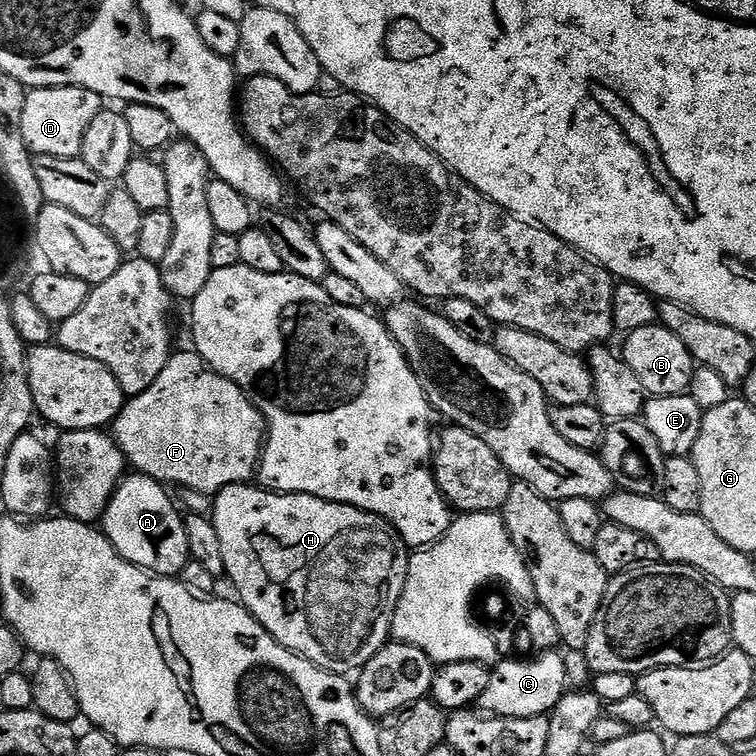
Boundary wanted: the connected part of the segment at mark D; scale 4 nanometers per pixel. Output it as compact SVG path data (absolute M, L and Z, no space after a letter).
M34 88L24 97L20 133L33 157L77 159L86 126L102 110L102 98L85 88Z

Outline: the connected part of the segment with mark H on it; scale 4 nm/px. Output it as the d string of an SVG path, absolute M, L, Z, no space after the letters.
M255 483L235 484L226 486L222 491L215 493L212 501L212 515L210 517L214 530L218 530L218 538L222 545L222 562L227 579L232 579L236 587L235 595L239 603L248 609L255 620L264 627L275 640L290 649L291 652L316 664L325 672L337 674L355 673L364 667L378 650L389 643L392 630L394 610L398 606L398 598L402 598L402 590L406 586L408 573L408 557L410 550L404 545L404 539L394 531L391 524L387 524L380 516L355 508L349 504L335 504L322 498L314 498L310 494L294 494L293 492L269 492L267 488L257 486Z

